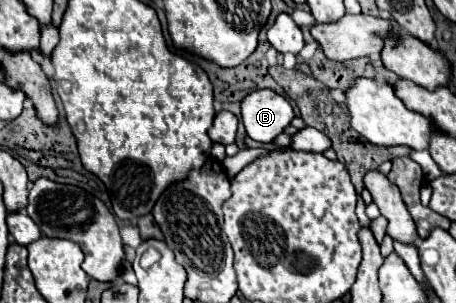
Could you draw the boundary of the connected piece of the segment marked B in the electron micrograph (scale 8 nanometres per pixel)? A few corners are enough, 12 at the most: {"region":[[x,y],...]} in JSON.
{"region":[[255,90],[241,102],[247,136],[273,142],[295,118],[285,96]]}

